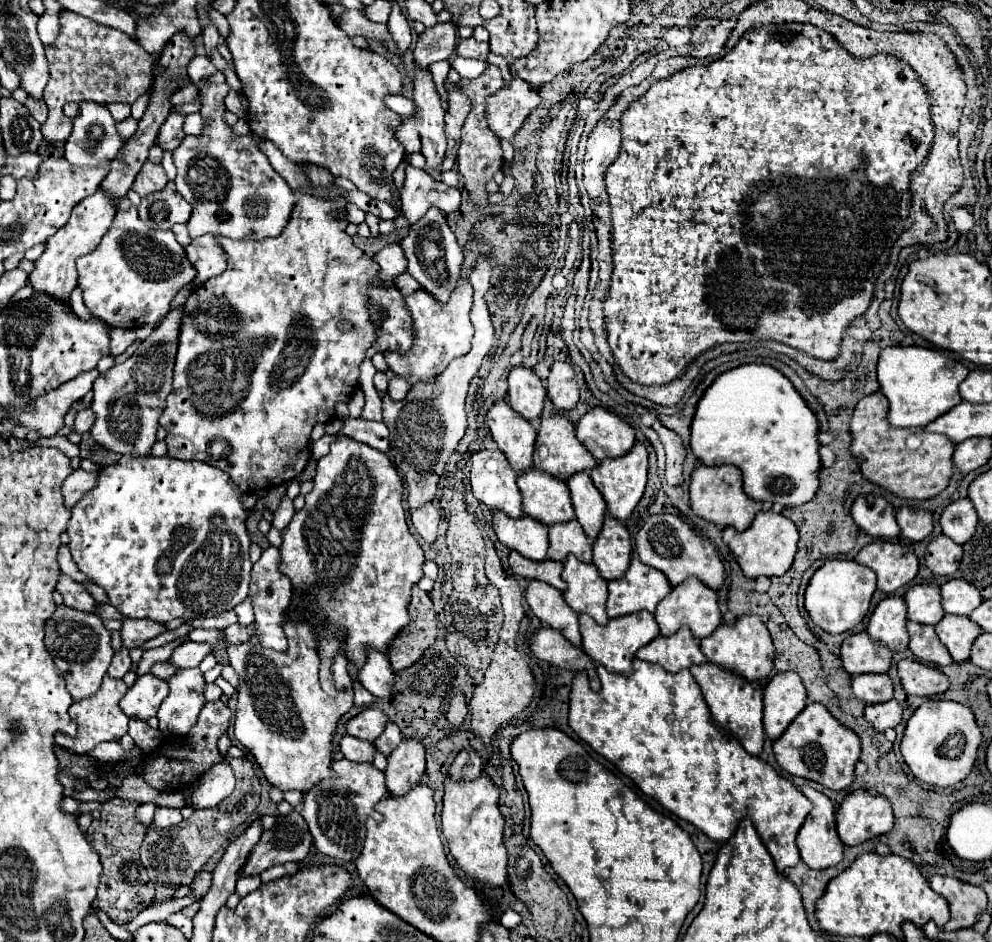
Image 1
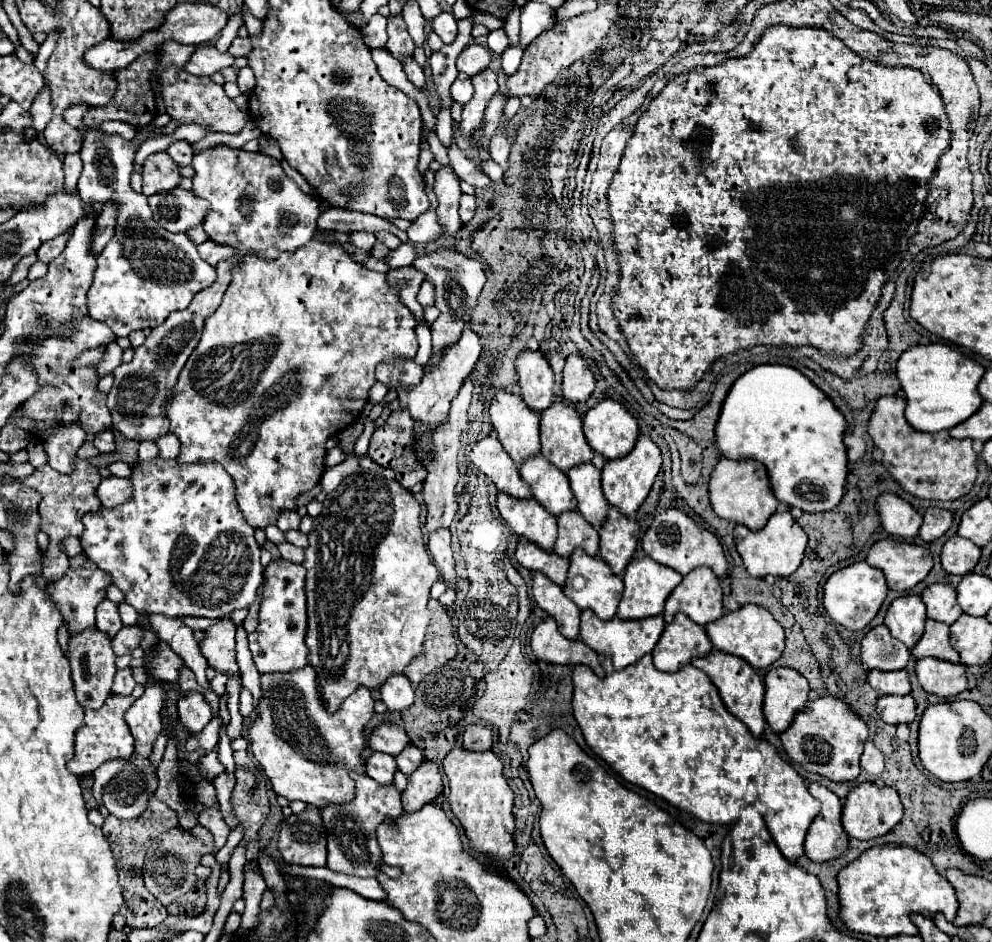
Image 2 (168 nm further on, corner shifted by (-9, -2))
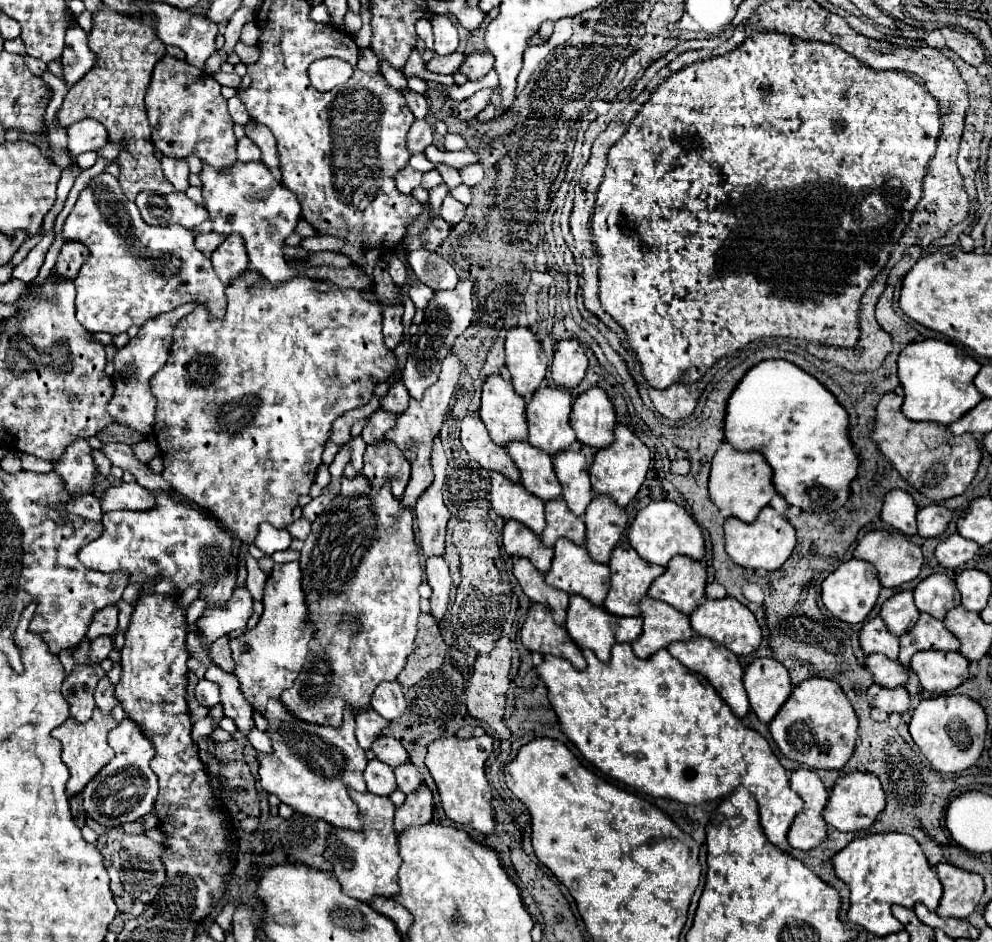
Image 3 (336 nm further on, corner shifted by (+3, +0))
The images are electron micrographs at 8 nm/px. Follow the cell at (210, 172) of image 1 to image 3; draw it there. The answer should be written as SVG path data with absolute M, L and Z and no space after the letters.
M239 161L225 173L219 173L207 163L203 163L203 171L199 173L199 177L203 181L203 197L213 221L213 231L223 235L239 233L245 239L251 269L261 271L261 275L271 283L271 287L277 287L299 275L283 257L283 241L295 231L301 215L301 205L289 189L279 185L279 181L263 163Z

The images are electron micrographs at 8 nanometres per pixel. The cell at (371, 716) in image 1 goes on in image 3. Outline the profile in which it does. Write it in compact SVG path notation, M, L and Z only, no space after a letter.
M379 737L373 743L373 751L375 751L379 761L391 765L393 769L397 769L397 765L403 765L407 761L403 745L397 739L393 739L393 737Z

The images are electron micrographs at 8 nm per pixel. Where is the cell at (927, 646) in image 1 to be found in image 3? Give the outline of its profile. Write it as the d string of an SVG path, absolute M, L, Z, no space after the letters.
M921 613L919 621L911 631L907 631L901 637L901 651L899 651L899 661L909 665L911 657L919 651L929 651L929 649L939 649L939 651L957 651L959 649L957 637L949 635L945 629L945 623Z

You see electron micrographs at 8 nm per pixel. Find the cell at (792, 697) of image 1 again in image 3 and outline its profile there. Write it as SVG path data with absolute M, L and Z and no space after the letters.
M753 659L743 675L743 685L749 695L751 709L759 721L769 723L791 693L789 671L775 659Z

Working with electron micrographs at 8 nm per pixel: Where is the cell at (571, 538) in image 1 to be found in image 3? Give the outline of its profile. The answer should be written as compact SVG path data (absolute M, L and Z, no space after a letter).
M557 497L553 501L545 503L545 515L547 515L547 527L541 533L541 541L547 547L553 547L557 539L565 537L577 545L585 543L585 523L577 515L569 511L563 497Z

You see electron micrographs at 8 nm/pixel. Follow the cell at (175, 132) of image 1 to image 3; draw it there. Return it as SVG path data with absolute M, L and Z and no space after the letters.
M163 157L163 175L175 187L175 191L185 193L189 187L189 165L185 161L173 161Z

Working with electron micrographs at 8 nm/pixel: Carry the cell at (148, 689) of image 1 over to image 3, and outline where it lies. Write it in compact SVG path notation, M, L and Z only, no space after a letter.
M123 719L111 733L109 745L115 751L115 757L97 773L93 781L87 783L83 795L85 815L95 819L101 825L123 825L137 821L153 811L153 803L157 797L157 777L149 767L149 761L155 755L153 745L141 735L141 729L129 719Z

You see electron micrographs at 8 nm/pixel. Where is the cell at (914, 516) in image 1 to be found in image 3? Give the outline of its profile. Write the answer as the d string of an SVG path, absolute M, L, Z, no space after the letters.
M929 505L917 513L917 529L921 537L939 537L951 523L953 511L941 505Z

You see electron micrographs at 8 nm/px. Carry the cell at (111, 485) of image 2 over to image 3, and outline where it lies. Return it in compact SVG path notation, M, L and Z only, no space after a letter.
M121 483L111 487L103 501L101 507L103 511L117 511L117 509L131 509L131 511L149 511L155 505L155 497L153 493L149 493L147 489L143 489L137 483Z

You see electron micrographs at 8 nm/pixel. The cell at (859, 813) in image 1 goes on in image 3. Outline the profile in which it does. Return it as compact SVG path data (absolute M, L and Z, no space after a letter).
M853 771L835 781L829 803L825 805L823 811L823 819L827 825L839 831L861 831L867 829L877 819L883 807L885 807L885 793L881 789L879 779L869 771Z

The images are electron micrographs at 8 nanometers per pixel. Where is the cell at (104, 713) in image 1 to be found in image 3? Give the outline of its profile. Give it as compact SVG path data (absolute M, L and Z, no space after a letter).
M95 709L93 717L87 723L77 723L73 719L67 719L63 725L53 729L53 737L61 741L63 745L63 763L67 765L71 777L67 781L67 793L77 795L85 789L85 785L113 759L113 749L107 743L107 733L115 727L115 721L111 715L101 717L101 711Z

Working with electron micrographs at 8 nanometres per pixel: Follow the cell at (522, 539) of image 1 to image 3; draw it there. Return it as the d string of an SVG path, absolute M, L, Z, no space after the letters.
M491 471L491 505L503 519L515 519L537 535L545 529L545 503L497 471Z

